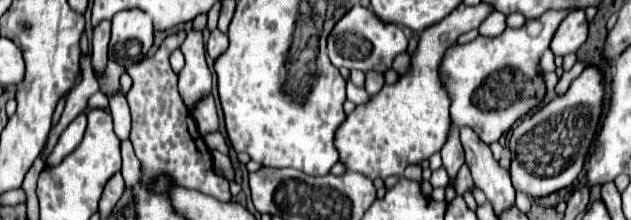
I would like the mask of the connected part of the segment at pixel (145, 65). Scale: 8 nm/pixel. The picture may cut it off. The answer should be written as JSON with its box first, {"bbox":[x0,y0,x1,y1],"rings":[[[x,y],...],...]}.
{"bbox":[127,30,231,200],"rings":[[[185,30],[169,34],[159,50],[151,58],[143,58],[141,62],[127,68],[127,74],[133,78],[133,86],[127,92],[133,128],[131,128],[131,142],[135,148],[137,158],[141,160],[145,178],[157,174],[169,174],[175,184],[185,184],[185,188],[199,190],[209,194],[217,200],[231,200],[229,182],[213,172],[213,158],[211,150],[207,148],[203,136],[199,134],[193,116],[189,114],[187,106],[181,100],[177,90],[177,74],[169,64],[169,56],[173,50],[181,46],[185,40]]]}

